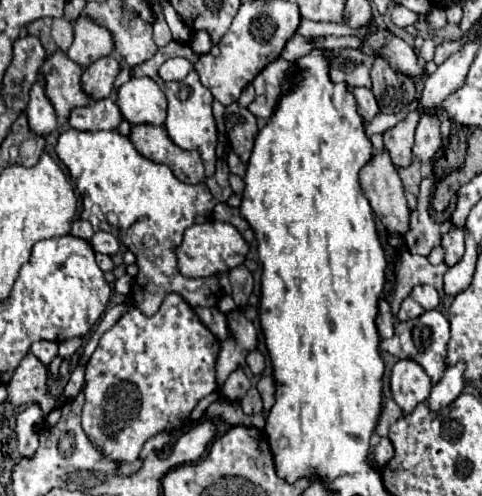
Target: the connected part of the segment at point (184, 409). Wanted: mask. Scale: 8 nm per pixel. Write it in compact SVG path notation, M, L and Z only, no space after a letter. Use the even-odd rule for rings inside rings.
M170 292L166 294L160 310L154 314L154 316L144 316L138 308L130 306L126 314L122 314L122 318L100 338L100 344L96 348L96 352L92 354L88 366L86 366L86 384L84 384L84 392L86 392L86 402L84 402L84 408L82 408L82 428L86 432L86 436L90 438L90 442L108 458L116 460L116 462L134 462L144 446L146 440L150 440L152 436L156 436L158 432L170 432L170 430L178 430L182 428L188 418L190 418L190 412L196 408L196 404L206 398L208 394L216 392L218 390L218 382L216 382L216 358L218 358L218 352L220 352L220 342L218 338L214 338L214 334L210 334L210 330L200 322L200 318L194 314L194 310L190 308L190 304L176 292Z

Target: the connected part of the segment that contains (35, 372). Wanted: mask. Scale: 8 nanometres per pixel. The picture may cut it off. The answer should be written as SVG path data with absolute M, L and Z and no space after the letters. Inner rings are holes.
M28 352L6 386L8 402L10 404L36 402L44 410L44 414L48 414L56 406L56 400L48 396L46 380L48 380L48 368L32 352Z

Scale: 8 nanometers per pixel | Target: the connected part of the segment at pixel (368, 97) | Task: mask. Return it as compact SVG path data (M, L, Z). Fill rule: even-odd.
M354 88L354 96L356 96L356 102L358 102L358 112L364 116L366 122L370 122L376 114L380 114L380 108L378 108L378 102L376 102L372 90Z

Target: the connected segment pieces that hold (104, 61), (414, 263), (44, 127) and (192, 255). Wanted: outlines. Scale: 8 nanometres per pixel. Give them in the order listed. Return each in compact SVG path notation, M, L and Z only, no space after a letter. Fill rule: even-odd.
M104 56L90 64L82 74L82 88L92 100L108 98L116 76L120 74L120 64L112 56Z
M404 252L402 254L402 266L400 266L398 276L396 276L396 292L394 292L394 298L390 302L392 314L394 316L398 314L402 300L412 292L412 288L416 284L430 284L430 286L440 290L442 288L442 276L446 270L448 270L446 264L432 266L428 262L428 258Z
M38 74L38 80L30 88L30 100L26 106L28 114L28 124L32 132L48 136L56 128L56 112L54 106L50 104L46 90L44 90L44 74Z
M204 222L194 224L184 232L184 242L180 248L176 248L178 254L178 268L182 274L190 278L204 278L212 274L228 272L236 266L240 266L246 260L246 254L250 252L248 242L242 238L242 234L226 222Z

